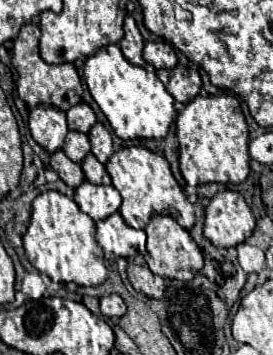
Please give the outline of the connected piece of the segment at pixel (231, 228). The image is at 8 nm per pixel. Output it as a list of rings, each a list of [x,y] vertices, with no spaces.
[[[222,189],[206,207],[204,237],[216,247],[236,247],[246,241],[256,227],[256,217],[238,191]]]

